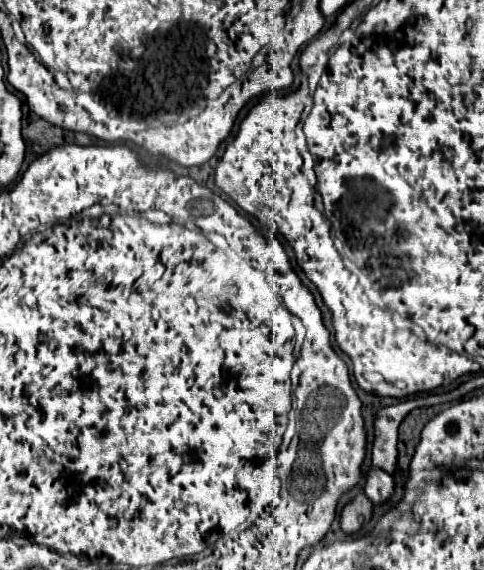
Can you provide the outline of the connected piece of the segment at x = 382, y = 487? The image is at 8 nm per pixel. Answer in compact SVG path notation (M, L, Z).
M372 467L368 477L366 477L366 487L364 487L366 497L374 505L384 505L392 495L394 495L394 479L386 471Z

